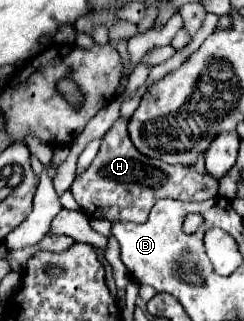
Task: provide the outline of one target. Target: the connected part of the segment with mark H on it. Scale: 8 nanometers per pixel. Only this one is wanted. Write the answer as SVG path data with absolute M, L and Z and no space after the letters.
M118 119L114 127L102 137L102 145L98 155L94 157L88 171L78 177L70 191L76 199L76 203L92 217L92 219L108 219L112 223L116 221L132 221L132 223L144 223L148 219L150 207L162 199L182 199L182 201L204 201L218 195L216 179L206 173L196 173L188 167L168 165L158 159L148 159L142 155L134 143L130 141L130 135L126 131L126 119Z

